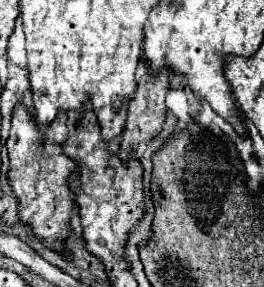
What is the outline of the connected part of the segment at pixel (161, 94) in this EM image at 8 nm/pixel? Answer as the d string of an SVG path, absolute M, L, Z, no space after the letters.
M141 61L137 67L137 91L135 97L129 103L129 111L127 111L127 127L123 131L123 141L121 141L121 151L119 157L123 163L127 163L133 157L133 151L139 145L147 145L149 141L153 141L165 123L165 95L169 91L169 71L161 71L161 75L151 77L149 75L149 67L145 67L145 63Z

